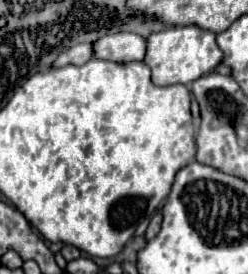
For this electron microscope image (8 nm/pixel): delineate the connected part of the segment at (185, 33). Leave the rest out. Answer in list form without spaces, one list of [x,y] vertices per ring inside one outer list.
[[[173,26],[163,32],[155,32],[147,38],[147,58],[145,64],[151,68],[153,84],[171,86],[171,84],[189,84],[197,78],[215,72],[223,62],[223,52],[215,42],[215,32],[203,30],[199,26]]]

